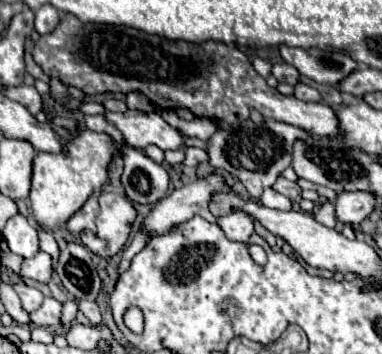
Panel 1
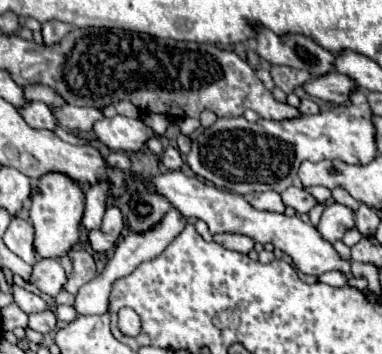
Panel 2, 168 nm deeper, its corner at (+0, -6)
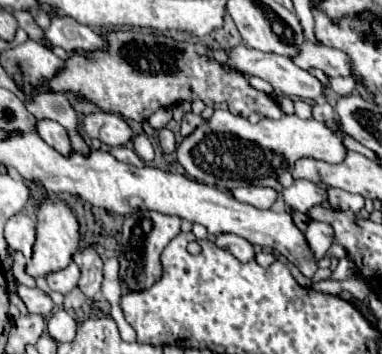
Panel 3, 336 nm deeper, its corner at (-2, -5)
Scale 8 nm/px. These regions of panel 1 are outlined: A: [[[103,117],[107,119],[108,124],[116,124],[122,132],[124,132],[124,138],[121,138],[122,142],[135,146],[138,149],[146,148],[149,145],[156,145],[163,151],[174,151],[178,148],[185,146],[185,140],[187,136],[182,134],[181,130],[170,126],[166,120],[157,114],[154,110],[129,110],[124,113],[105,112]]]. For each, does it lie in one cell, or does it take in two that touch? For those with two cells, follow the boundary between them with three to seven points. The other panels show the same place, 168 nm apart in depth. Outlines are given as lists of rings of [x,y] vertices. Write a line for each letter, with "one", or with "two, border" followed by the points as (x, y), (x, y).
A: one

